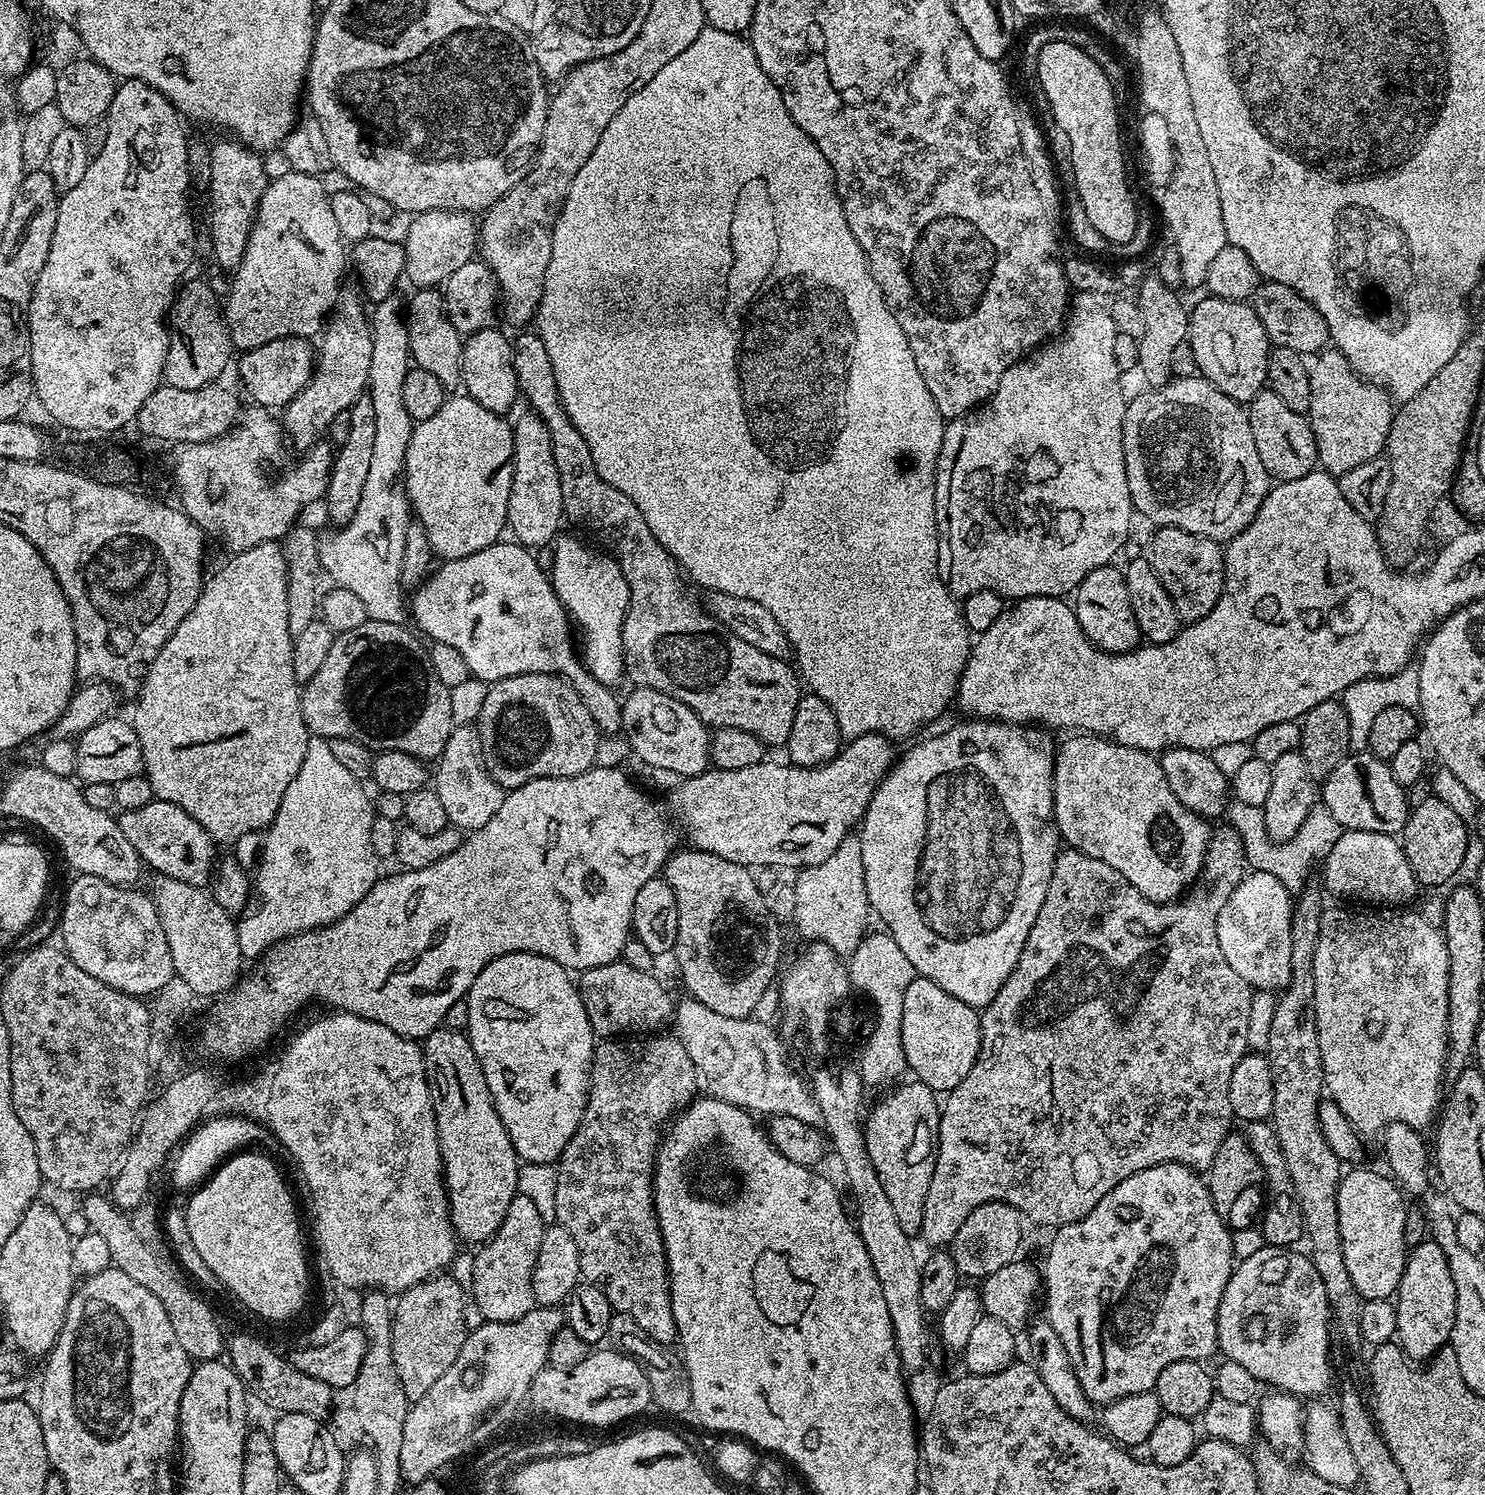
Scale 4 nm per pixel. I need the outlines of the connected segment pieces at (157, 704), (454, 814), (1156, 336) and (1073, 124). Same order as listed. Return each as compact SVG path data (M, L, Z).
M279 540L262 542L258 546L250 546L250 550L242 550L227 557L228 561L209 575L204 581L204 588L198 594L198 602L194 602L194 610L178 622L178 630L170 634L166 646L158 650L158 658L148 667L148 674L140 686L140 691L135 697L136 705L132 708L130 723L132 729L138 734L142 742L142 754L144 755L143 775L153 788L155 799L174 802L174 806L182 806L198 826L210 834L210 838L221 845L228 844L231 840L240 840L251 832L263 833L271 824L272 819L278 814L278 806L282 802L282 794L290 782L294 782L294 774L302 767L302 758L306 758L306 746L310 739L310 733L304 715L302 714L302 702L300 694L302 691L301 681L294 678L294 666L291 659L272 660L272 640L280 636L280 628L285 627L286 612L272 601L272 592L283 593L288 587L288 562Z
M472 724L453 727L442 754L434 764L434 787L446 810L449 825L459 828L461 833L477 832L490 822L490 818L494 818L494 814L498 814L498 806L502 806L506 792L498 782L494 782L494 778L490 778L484 759L480 757L480 737Z
M1156 274L1149 275L1140 281L1135 293L1136 304L1140 307L1140 320L1144 323L1144 333L1138 339L1138 372L1144 375L1145 385L1149 389L1160 388L1173 379L1170 361L1175 348L1188 339L1189 309L1184 309L1182 301L1176 297L1177 289L1164 284Z
M1049 42L1041 48L1037 58L1036 78L1040 80L1050 102L1052 116L1066 130L1066 138L1070 138L1070 150L1074 162L1074 182L1078 186L1078 198L1082 198L1082 210L1086 210L1086 218L1094 225L1094 230L1108 240L1109 245L1119 246L1134 238L1136 229L1136 200L1128 189L1128 172L1124 169L1124 144L1120 141L1120 116L1116 113L1118 103L1114 90L1098 62L1090 58L1078 46L1070 42Z

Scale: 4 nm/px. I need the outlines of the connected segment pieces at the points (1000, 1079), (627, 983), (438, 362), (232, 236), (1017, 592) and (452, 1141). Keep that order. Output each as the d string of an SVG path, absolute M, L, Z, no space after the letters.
M1231 823L1222 825L1220 833L1217 836L1215 833L1209 839L1206 864L1210 872L1212 868L1212 881L1209 884L1197 883L1183 898L1170 904L1159 904L1142 894L1138 894L1138 890L1134 890L1134 886L1130 886L1130 882L1126 882L1126 878L1122 878L1122 874L1118 874L1118 870L1114 870L1114 866L1106 866L1106 862L1098 862L1098 858L1090 858L1075 850L1064 850L1057 855L1054 870L1050 874L1050 882L1046 886L1046 902L1042 902L1042 906L1038 910L1038 918L1034 920L1034 926L1030 930L1030 938L1026 938L1026 946L1022 950L1018 966L1012 971L1010 978L1002 986L1002 990L998 990L994 1002L990 1002L988 1007L980 1012L980 1053L978 1058L974 1062L970 1074L966 1074L966 1078L962 1078L962 1082L958 1082L958 1086L947 1093L945 1100L948 1101L943 1101L940 1114L940 1141L936 1143L934 1178L930 1178L930 1190L926 1194L926 1210L922 1214L922 1226L919 1230L919 1235L924 1236L926 1243L940 1244L936 1246L951 1245L953 1238L958 1234L958 1230L962 1230L966 1218L970 1218L970 1214L974 1214L974 1210L978 1210L978 1206L982 1206L986 1202L994 1202L995 1200L1006 1202L1017 1208L1031 1223L1033 1220L1036 1224L1045 1224L1048 1230L1055 1230L1064 1224L1073 1224L1086 1218L1086 1214L1090 1214L1090 1210L1094 1210L1094 1206L1098 1206L1098 1202L1102 1198L1106 1198L1106 1194L1110 1194L1110 1190L1114 1190L1114 1186L1118 1186L1118 1182L1122 1182L1150 1166L1184 1164L1185 1167L1193 1170L1207 1170L1212 1165L1222 1142L1230 1135L1231 1128L1228 1127L1234 1124L1232 1107L1228 1097L1230 1094L1230 1074L1234 1074L1234 1066L1238 1066L1240 1059L1249 1051L1248 1027L1252 1024L1252 996L1254 996L1254 990L1251 986L1242 978L1238 978L1238 973L1230 966L1230 962L1226 962L1226 954L1222 954L1222 946L1218 946L1218 934L1216 933L1218 914L1222 910L1222 906L1226 906L1230 894L1234 894L1236 887L1244 881L1246 869L1249 867L1248 858L1244 854L1244 840L1240 836L1240 831Z
M623 960L585 969L578 978L593 1033L600 1038L650 1034L668 1024L675 1014L675 999L652 972L637 970Z
M416 288L413 293L413 296L406 300L411 363L427 373L434 374L446 390L459 389L462 384L460 371L465 337L454 326L454 322L450 322L444 309L443 295L436 288Z
M235 138L220 140L212 148L212 173L208 176L208 188L212 191L212 252L216 260L227 270L234 270L242 262L252 223L262 194L270 176L264 173L261 153Z
M1076 292L1075 295L1071 297L1066 319L1059 329L1058 334L1053 335L1051 339L1041 344L1039 348L1029 352L1024 359L1018 361L1014 366L1010 366L1010 370L1006 370L1006 374L1002 374L1002 378L994 390L992 399L984 401L983 404L973 408L972 411L966 413L964 416L957 416L947 421L944 429L944 437L942 438L942 446L940 447L940 457L936 463L936 525L940 531L938 570L940 571L942 582L949 588L953 596L963 598L974 594L974 590L985 588L986 590L994 590L1008 602L1025 600L1031 596L1058 596L1064 598L1069 594L1075 593L1076 587L1082 582L1082 578L1086 578L1086 574L1090 574L1090 570L1098 570L1103 564L1112 564L1113 561L1115 561L1116 551L1123 546L1124 539L1127 538L1128 531L1132 528L1132 516L1134 517L1130 488L1127 485L1126 462L1124 461L1123 454L1123 418L1126 395L1124 396L1123 390L1120 389L1120 379L1122 379L1120 367L1118 366L1118 362L1114 362L1114 338L1118 331L1118 325L1116 325L1115 318L1112 317L1111 310L1108 309L1103 302L1105 303L1097 293Z
M447 1026L434 1029L422 1041L424 1050L424 1069L428 1075L428 1088L432 1092L432 1109L436 1115L436 1129L440 1143L440 1156L444 1159L444 1178L448 1189L452 1227L459 1239L468 1244L483 1246L499 1232L504 1225L506 1214L518 1194L519 1174L522 1161L498 1118L490 1086L486 1086L486 1074L474 1054L474 1046L463 1031Z

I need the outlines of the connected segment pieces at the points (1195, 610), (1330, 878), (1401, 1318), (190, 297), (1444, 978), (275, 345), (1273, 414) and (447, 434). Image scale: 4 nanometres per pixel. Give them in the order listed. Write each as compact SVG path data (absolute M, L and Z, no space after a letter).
M1157 527L1153 532L1152 545L1146 549L1146 555L1154 566L1154 574L1158 574L1162 586L1166 586L1166 594L1170 594L1174 610L1184 622L1206 618L1206 614L1214 610L1224 589L1224 548L1217 541L1182 529Z
M1366 830L1341 831L1338 842L1334 842L1323 860L1323 887L1329 893L1332 891L1341 896L1344 902L1361 900L1364 906L1408 906L1418 891L1403 843L1395 835L1368 833Z
M1427 1238L1407 1253L1404 1261L1404 1273L1400 1279L1400 1285L1396 1288L1394 1303L1398 1318L1395 1339L1398 1341L1400 1349L1413 1362L1431 1361L1432 1357L1451 1341L1454 1310L1456 1309L1454 1281L1450 1278L1450 1266L1446 1262L1446 1254L1442 1250L1442 1246L1438 1246L1435 1240Z
M192 280L181 283L176 299L172 301L172 311L168 313L167 323L170 325L170 331L168 333L168 353L166 354L166 362L164 363L164 380L167 387L177 388L178 390L198 390L202 386L207 384L217 383L221 379L220 375L224 372L224 367L228 364L228 359L234 355L234 349L232 347L232 340L228 336L228 324L224 320L224 309L222 307L221 297L216 297L216 292L207 284L204 280Z
M1332 906L1325 907L1320 925L1318 926L1318 946L1314 946L1314 1010L1316 1011L1316 1029L1318 1030L1318 1046L1322 1054L1322 1066L1324 1067L1324 1086L1327 1095L1340 1107L1344 1117L1351 1122L1352 1127L1356 1129L1361 1137L1367 1138L1375 1134L1383 1133L1384 1129L1389 1124L1397 1122L1401 1124L1409 1124L1410 1127L1417 1130L1424 1130L1428 1123L1431 1125L1437 1119L1438 1113L1442 1107L1442 1095L1440 1096L1440 1083L1445 1083L1444 1065L1447 1062L1448 1052L1448 1000L1447 988L1450 986L1450 962L1447 956L1447 946L1444 941L1444 933L1439 927L1436 928L1432 924L1427 924L1422 917L1416 912L1408 912L1412 910L1360 910L1364 912L1355 912L1355 907L1340 906L1344 908L1332 908Z
M287 336L274 342L266 342L266 346L251 348L239 358L240 380L244 383L245 390L256 399L253 401L261 408L280 410L308 384L316 363L316 352L311 339L303 336Z
M1261 390L1252 400L1247 401L1246 409L1259 457L1262 458L1265 470L1273 481L1297 480L1310 474L1317 467L1316 439L1314 438L1312 421L1305 413L1290 410L1290 406L1286 406L1286 402L1282 402L1282 398L1278 398L1278 394L1274 394L1270 390Z
M452 394L433 417L417 423L412 429L410 446L404 459L402 483L404 495L415 519L424 525L424 533L433 553L441 561L461 560L486 546L497 543L506 532L508 503L512 485L514 434L512 424L501 413L478 406L467 394Z

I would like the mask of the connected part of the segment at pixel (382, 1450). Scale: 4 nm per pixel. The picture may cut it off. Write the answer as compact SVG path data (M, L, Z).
M379 1290L369 1291L365 1296L368 1297L362 1302L359 1301L358 1304L358 1320L363 1327L364 1333L368 1335L368 1354L363 1366L360 1368L360 1374L351 1389L350 1395L352 1395L352 1404L356 1407L356 1420L360 1423L361 1430L368 1435L369 1442L376 1447L377 1455L387 1463L399 1468L399 1452L402 1450L403 1427L406 1426L410 1401L400 1381L400 1374L396 1369L396 1355L392 1352L394 1304L385 1293Z

